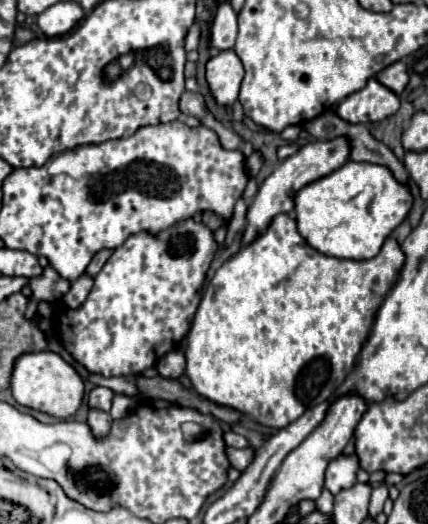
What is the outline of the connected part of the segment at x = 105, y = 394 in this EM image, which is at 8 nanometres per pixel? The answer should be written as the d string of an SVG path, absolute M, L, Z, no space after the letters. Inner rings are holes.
M94 387L90 391L90 407L110 411L112 399L114 399L114 393L110 389L106 389L106 387Z

